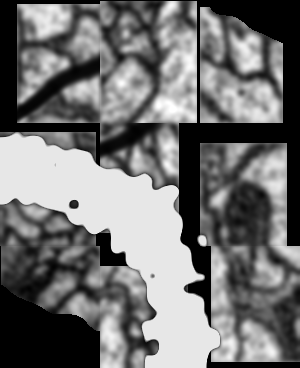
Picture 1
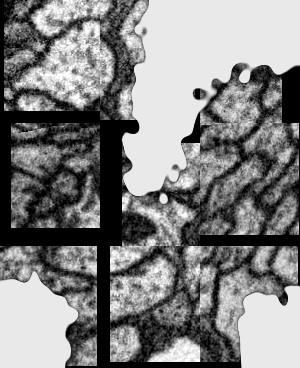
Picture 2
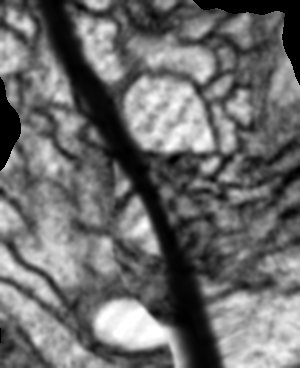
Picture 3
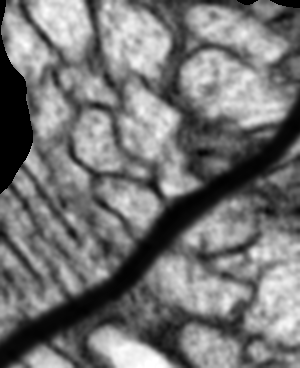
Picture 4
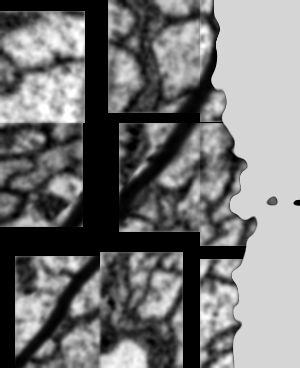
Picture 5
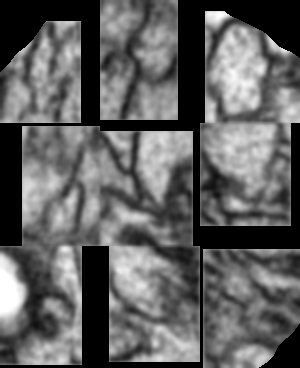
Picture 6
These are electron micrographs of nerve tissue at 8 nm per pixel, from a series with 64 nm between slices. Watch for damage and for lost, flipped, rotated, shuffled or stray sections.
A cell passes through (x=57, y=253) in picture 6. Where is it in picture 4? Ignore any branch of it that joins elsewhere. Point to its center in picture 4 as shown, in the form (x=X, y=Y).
(x=193, y=287)

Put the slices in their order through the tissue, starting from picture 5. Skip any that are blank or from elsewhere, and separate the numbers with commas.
5, 4, 2, 6, 3, 1

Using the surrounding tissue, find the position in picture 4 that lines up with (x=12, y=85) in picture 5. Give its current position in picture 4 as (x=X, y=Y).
(x=291, y=79)

